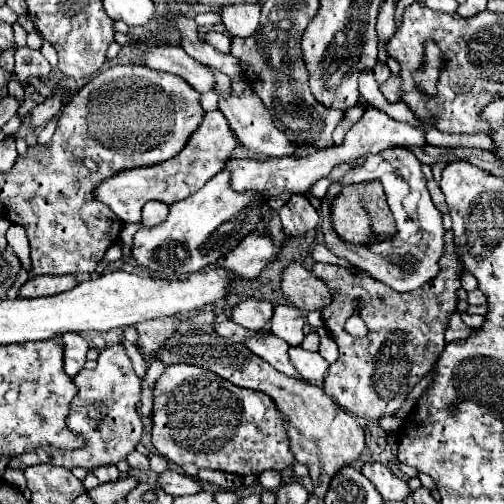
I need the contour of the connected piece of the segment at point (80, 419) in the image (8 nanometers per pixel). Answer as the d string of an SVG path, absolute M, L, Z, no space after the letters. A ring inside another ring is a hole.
M122 343L108 345L100 351L98 367L92 371L82 369L74 383L78 387L78 395L72 399L70 413L66 417L66 425L72 433L82 435L86 441L84 447L76 451L56 451L56 447L40 447L40 451L28 451L28 455L16 455L10 459L10 467L26 469L36 463L50 463L58 467L86 467L92 471L100 465L110 465L126 459L126 455L134 449L142 435L142 421L136 411L136 403L140 401L140 379L132 369L132 361L126 355Z

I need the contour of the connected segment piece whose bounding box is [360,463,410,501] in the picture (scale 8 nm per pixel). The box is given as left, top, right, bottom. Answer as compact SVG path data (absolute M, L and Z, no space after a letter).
M366 463L362 465L362 475L368 477L374 487L380 491L380 495L384 497L384 501L406 501L410 489L408 483L400 477L396 477L386 465L382 463Z

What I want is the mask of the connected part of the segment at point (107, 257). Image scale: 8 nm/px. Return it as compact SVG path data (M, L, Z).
M119 243L111 245L106 251L104 257L99 261L96 272L99 275L103 274L104 269L112 262L119 260L122 257L122 246Z

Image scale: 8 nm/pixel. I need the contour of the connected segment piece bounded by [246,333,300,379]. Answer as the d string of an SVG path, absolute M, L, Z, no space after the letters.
M268 335L264 339L248 339L246 347L260 355L264 361L272 363L272 367L276 367L276 371L288 375L288 377L296 377L300 379L300 373L296 371L296 367L292 367L290 357L288 357L288 343L284 343L282 339L278 339L276 335Z

